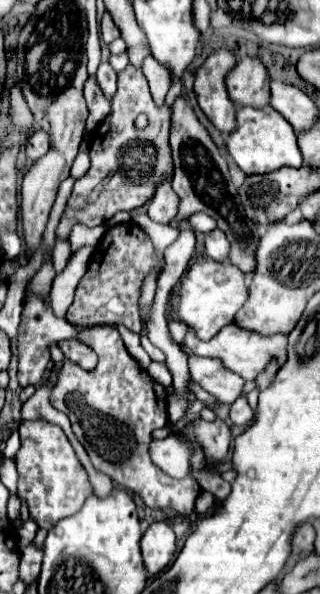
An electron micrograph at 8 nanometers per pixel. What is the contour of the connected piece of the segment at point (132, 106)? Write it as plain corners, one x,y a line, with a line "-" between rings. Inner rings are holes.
128,65
122,73
118,73
118,89
112,99
112,113
92,131
90,169
74,183
74,191
56,229
56,237
68,241
76,223
82,223
86,227
98,227
112,219
112,215
118,211
132,211
148,203
154,197
156,187
172,177
168,135
168,107
160,109
154,105
146,77
140,73
140,69
-
140,113
148,115
148,127
144,131
138,131
134,127
134,119

